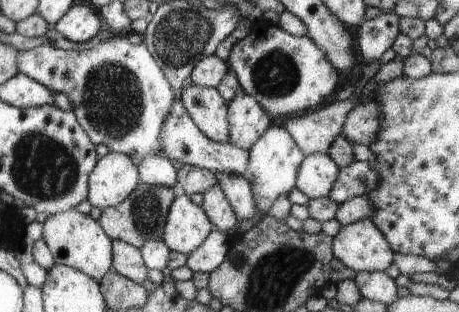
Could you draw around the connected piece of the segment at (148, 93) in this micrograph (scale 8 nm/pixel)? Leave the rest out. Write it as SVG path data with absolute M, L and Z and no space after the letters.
M113 34L108 41L81 51L60 50L48 43L28 51L19 50L17 71L45 85L51 91L65 93L73 113L91 141L96 146L105 145L109 152L119 152L128 156L137 153L143 158L159 153L161 125L169 117L175 99L179 98L169 85L165 73L159 69L153 54L142 43L134 45L123 35Z

